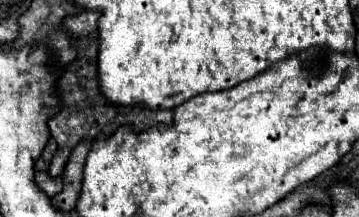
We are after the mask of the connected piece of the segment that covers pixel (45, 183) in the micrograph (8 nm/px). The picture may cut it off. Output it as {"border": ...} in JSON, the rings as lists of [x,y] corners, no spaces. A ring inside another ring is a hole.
{"border":[[[36,171],[36,185],[38,185],[48,197],[54,197],[54,195],[62,189],[62,177],[54,179],[54,177],[50,177],[48,173]]]}

